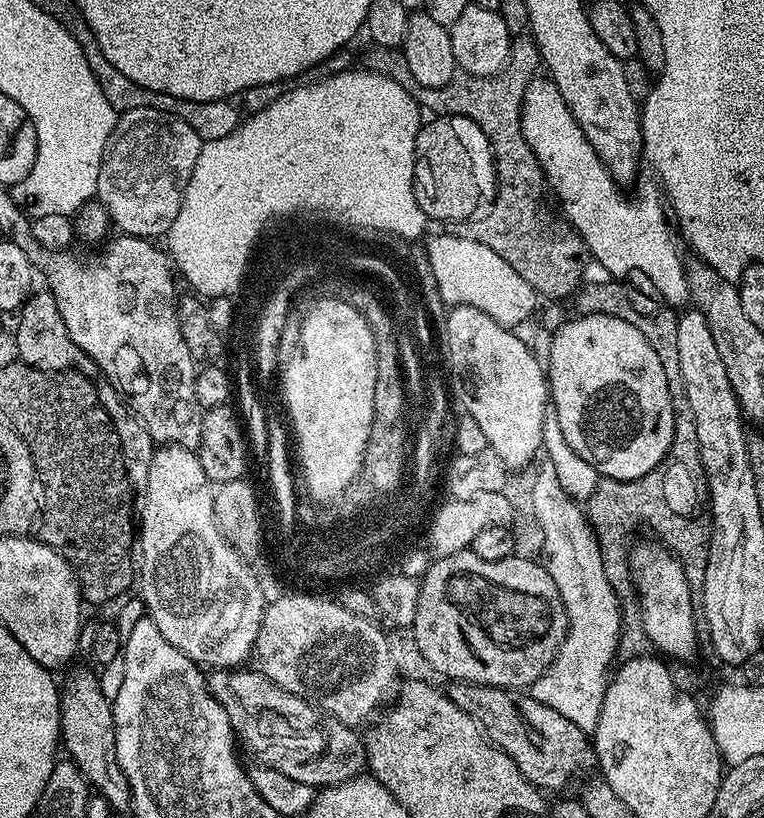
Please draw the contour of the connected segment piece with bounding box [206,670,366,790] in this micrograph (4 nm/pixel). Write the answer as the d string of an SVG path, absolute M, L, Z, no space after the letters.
M212 670L207 673L208 692L226 710L226 718L230 718L230 726L241 745L248 747L250 755L256 759L257 765L278 770L278 774L286 774L286 778L294 778L294 782L306 782L313 790L329 788L334 784L344 783L363 773L366 768L364 741L355 736L349 725L341 724L322 708L308 700L298 698L285 688L280 688L261 672L249 670Z

